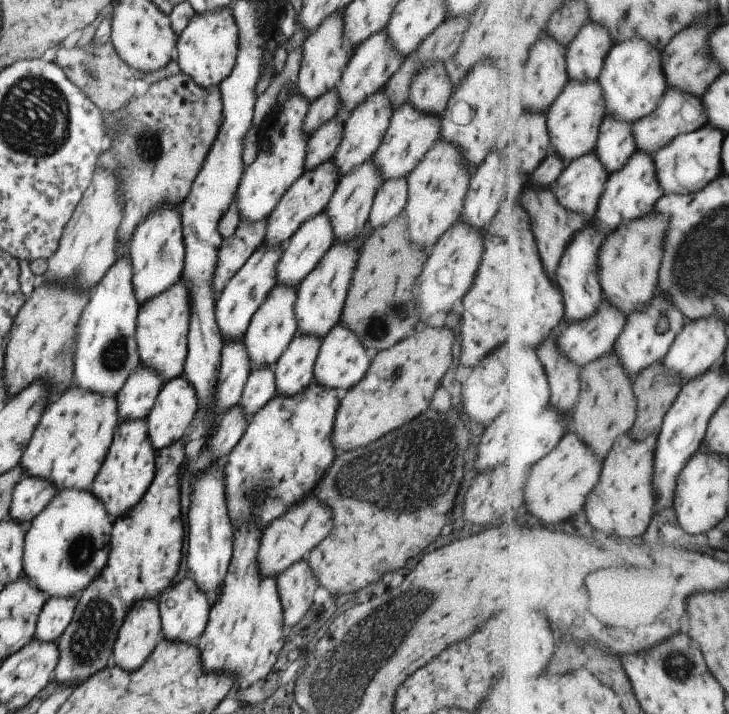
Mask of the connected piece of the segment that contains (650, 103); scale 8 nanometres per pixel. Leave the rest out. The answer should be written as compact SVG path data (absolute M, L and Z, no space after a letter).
M643 37L616 43L607 55L598 81L604 90L606 117L613 115L631 124L655 112L669 88L663 52Z

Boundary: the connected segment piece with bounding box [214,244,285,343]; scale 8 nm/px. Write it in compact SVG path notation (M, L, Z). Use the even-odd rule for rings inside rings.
M259 245L216 296L214 317L223 343L242 338L253 313L276 285L276 266L281 258L284 245Z

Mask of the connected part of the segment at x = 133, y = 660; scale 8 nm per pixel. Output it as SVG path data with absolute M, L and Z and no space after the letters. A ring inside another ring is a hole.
M141 599L126 612L112 646L115 666L132 671L139 668L153 650L162 634L156 602Z

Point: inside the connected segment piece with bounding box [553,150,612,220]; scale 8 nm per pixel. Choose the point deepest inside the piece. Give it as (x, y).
(580, 188)

